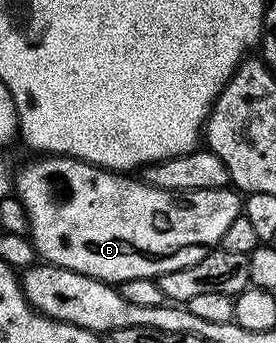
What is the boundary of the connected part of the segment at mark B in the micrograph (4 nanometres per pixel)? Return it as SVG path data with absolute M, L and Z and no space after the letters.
M76 159L74 163L63 163L63 187L59 187L59 203L39 203L39 207L31 207L31 211L35 211L35 215L25 217L26 222L31 226L29 238L35 245L38 258L46 261L50 266L64 267L112 285L121 285L125 281L133 281L134 279L158 280L159 276L173 273L177 269L186 269L189 265L204 259L209 252L216 250L222 244L219 242L226 237L227 230L234 225L235 218L238 215L240 218L241 195L238 190L218 187L217 189L201 189L200 191L166 191L165 189L150 187L149 184L138 178L135 180L126 179L127 177L126 174L116 173L111 169L94 167L91 163L86 163L80 159Z

